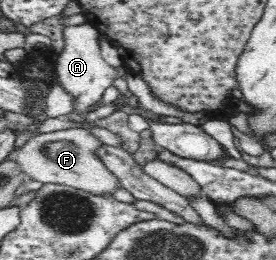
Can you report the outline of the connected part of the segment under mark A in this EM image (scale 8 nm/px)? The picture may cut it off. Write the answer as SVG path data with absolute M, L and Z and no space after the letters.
M87 21L80 25L68 25L64 27L63 38L66 46L57 56L54 62L54 69L57 73L57 83L61 84L63 90L73 98L76 112L85 114L102 100L102 94L117 77L125 79L126 69L124 66L112 67L104 61L99 46L98 37L100 32Z

